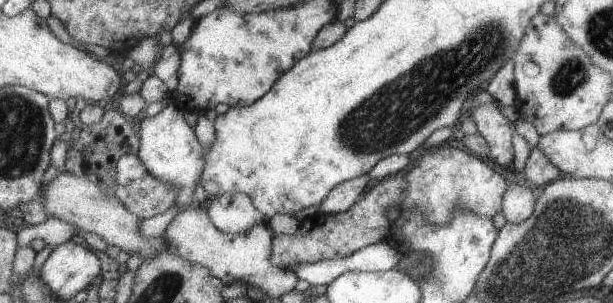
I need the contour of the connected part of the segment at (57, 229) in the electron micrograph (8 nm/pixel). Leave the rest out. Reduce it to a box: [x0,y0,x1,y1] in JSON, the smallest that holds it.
[18,217,78,246]

